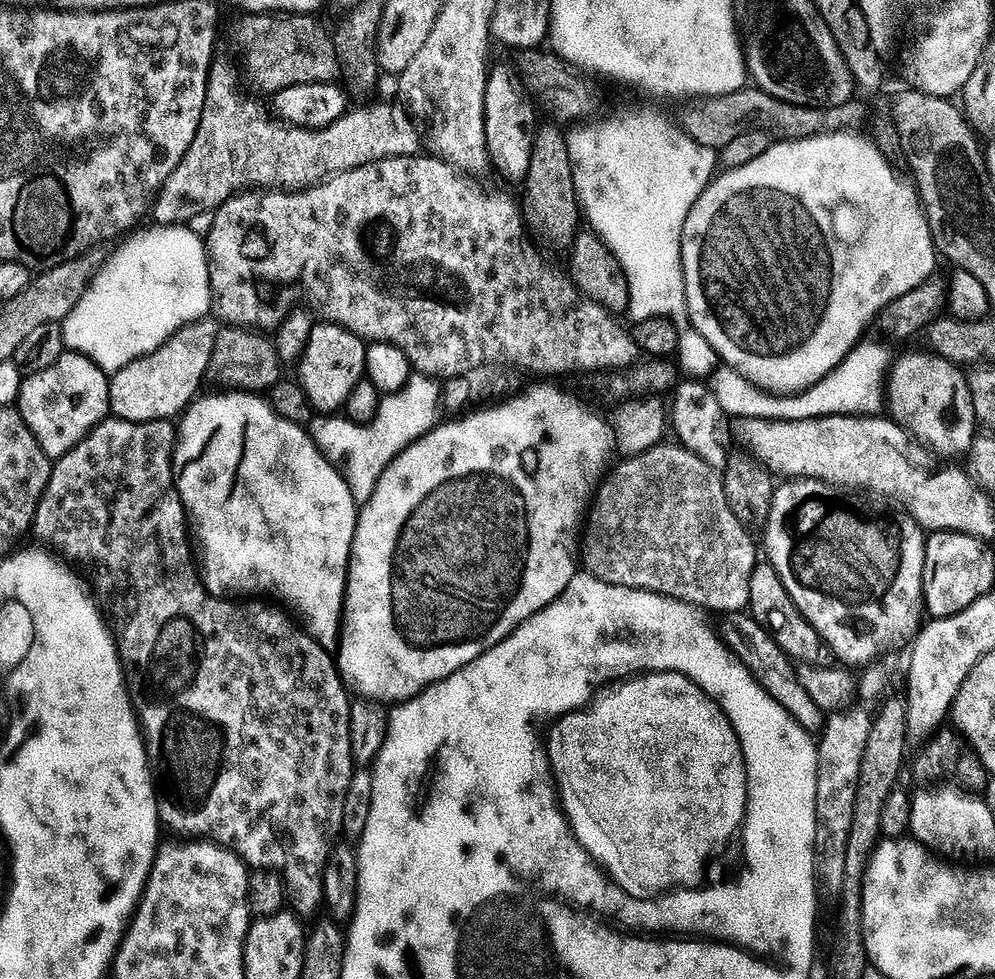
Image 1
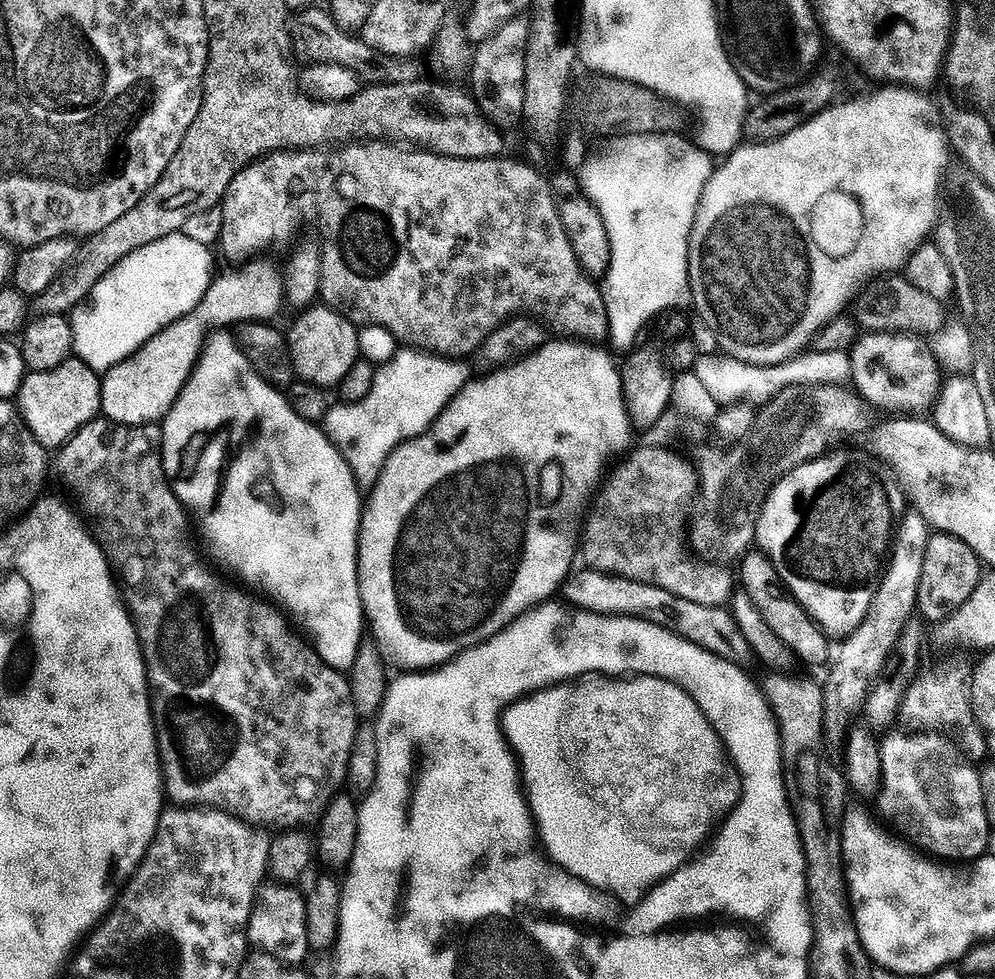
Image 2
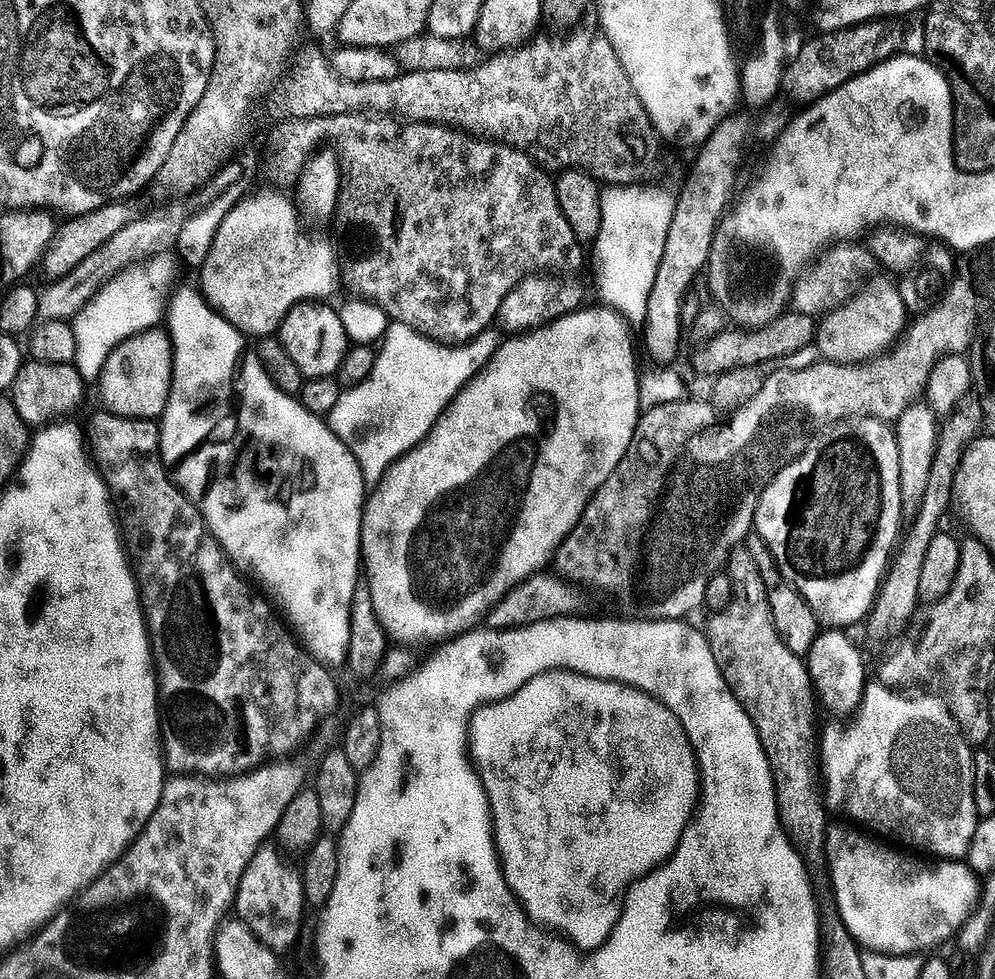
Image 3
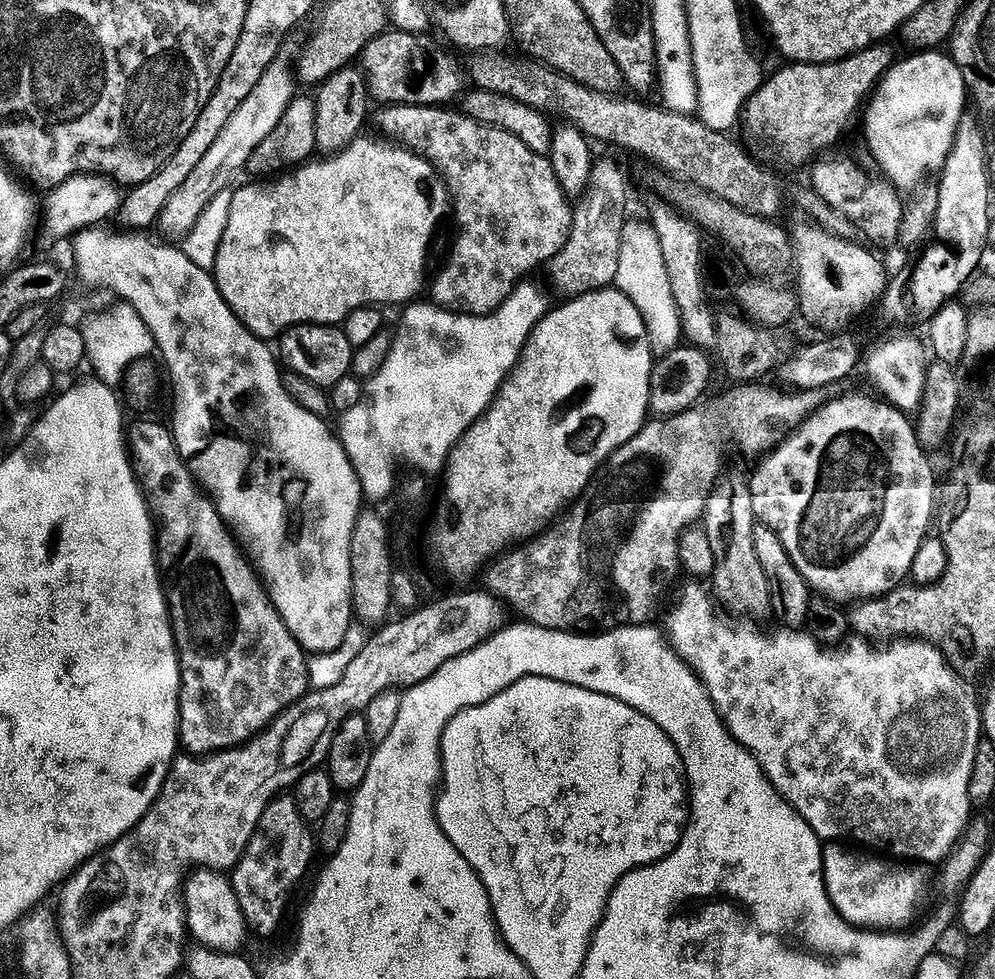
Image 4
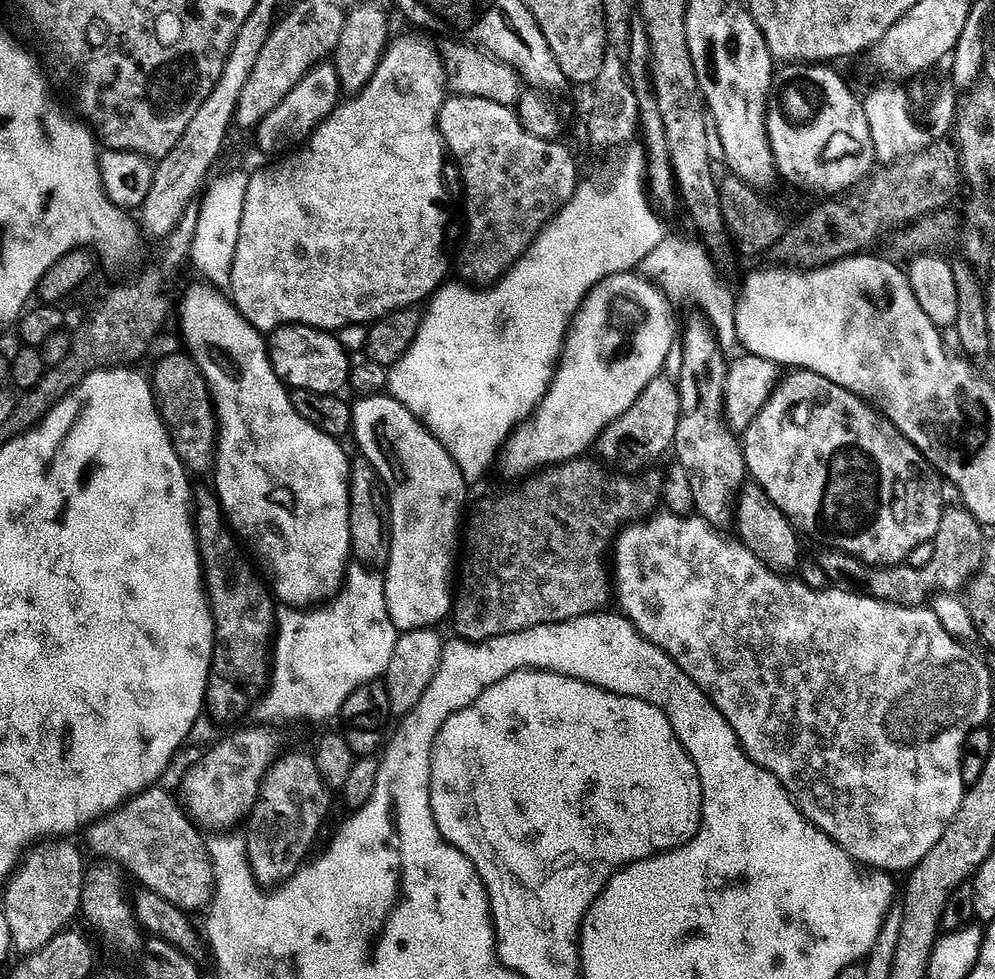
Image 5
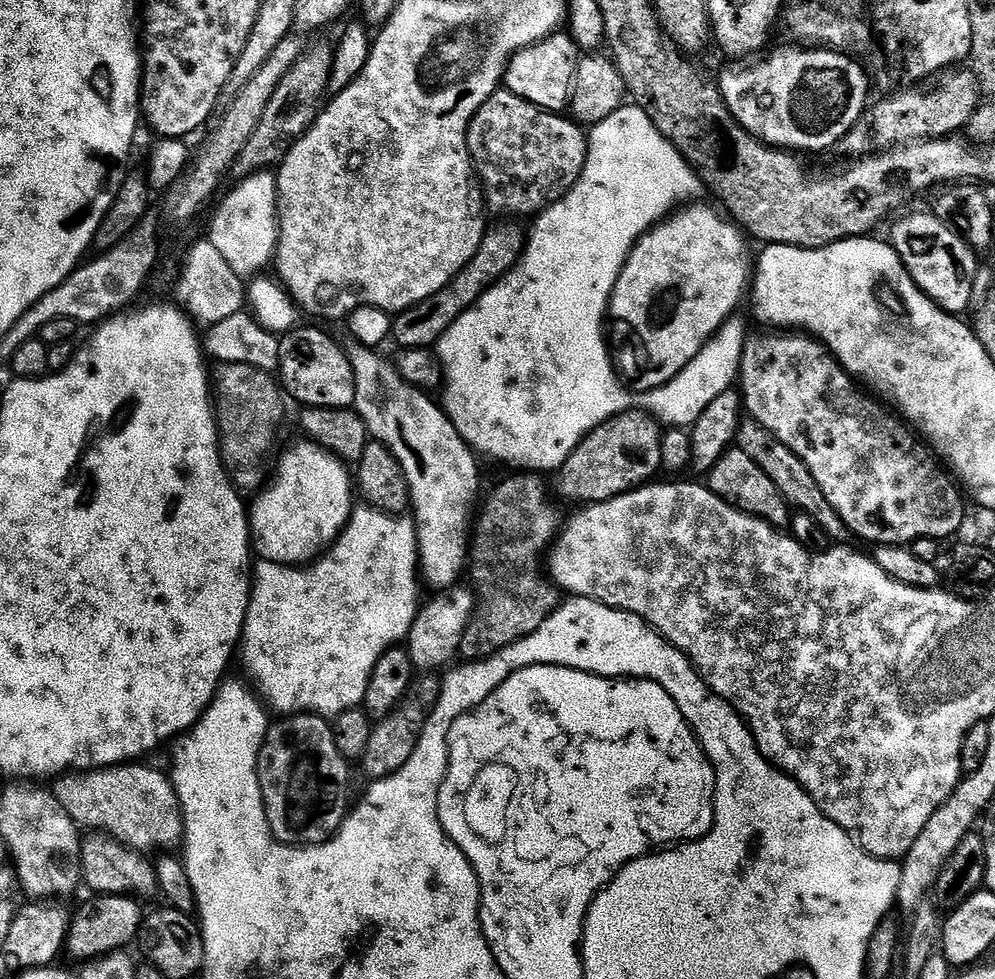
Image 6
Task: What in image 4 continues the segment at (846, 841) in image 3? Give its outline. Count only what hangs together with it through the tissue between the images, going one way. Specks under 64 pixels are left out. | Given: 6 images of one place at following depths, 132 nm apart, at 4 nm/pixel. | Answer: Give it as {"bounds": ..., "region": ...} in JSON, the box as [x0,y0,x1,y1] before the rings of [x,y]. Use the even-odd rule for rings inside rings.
{"bounds":[823,842,928,930],"region":[[[828,842],[823,845],[824,851],[824,885],[826,886],[826,890],[828,891],[828,897],[832,900],[832,905],[835,906],[837,912],[839,912],[845,919],[848,920],[849,923],[853,925],[865,926],[875,930],[900,930],[904,927],[903,924],[908,924],[911,922],[912,919],[916,916],[916,911],[920,908],[920,903],[924,900],[924,891],[928,888],[928,876],[926,873],[923,872],[925,869],[920,866],[908,866],[912,868],[903,868],[903,863],[900,862],[893,862],[891,859],[888,858],[880,858],[884,860],[864,860],[860,864],[860,856],[858,853],[855,852],[857,849],[855,847],[849,846],[847,843],[844,842]]]}

